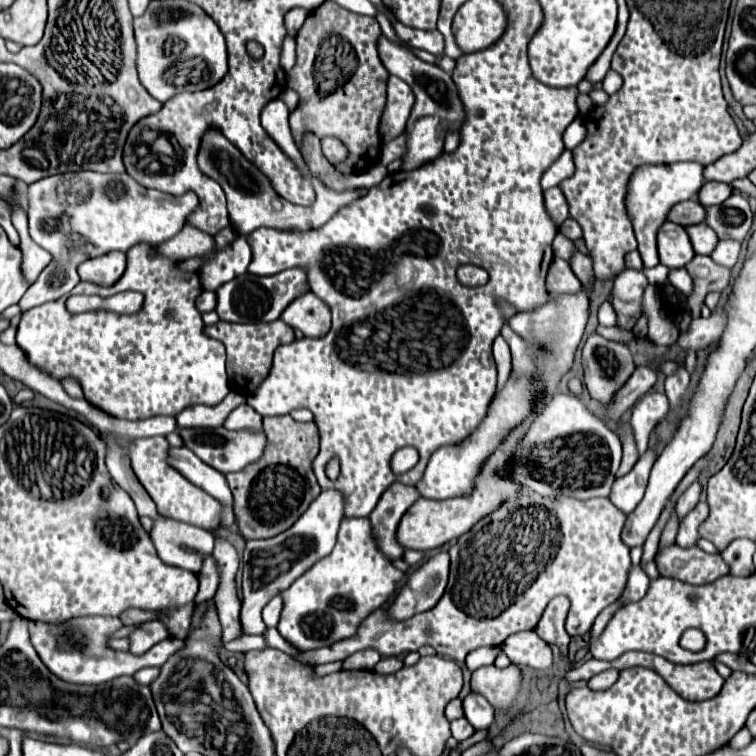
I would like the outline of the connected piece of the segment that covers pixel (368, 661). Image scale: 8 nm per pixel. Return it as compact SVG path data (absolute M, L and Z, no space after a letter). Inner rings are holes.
M363 649L363 651L357 651L351 657L347 657L343 663L343 669L373 669L379 659L381 659L379 651Z

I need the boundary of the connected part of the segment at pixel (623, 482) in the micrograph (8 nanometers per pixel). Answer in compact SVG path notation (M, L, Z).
M649 447L647 453L635 463L635 467L625 477L615 479L609 499L625 514L633 511L637 507L637 503L641 501L653 463L655 463L655 451Z

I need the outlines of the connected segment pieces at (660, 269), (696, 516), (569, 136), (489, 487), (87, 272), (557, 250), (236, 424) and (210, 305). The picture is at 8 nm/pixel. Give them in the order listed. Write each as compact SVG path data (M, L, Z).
M655 265L653 269L643 269L643 273L647 275L649 283L655 285L655 287L661 287L665 281L667 281L667 275L669 275L669 269L665 265Z
M701 501L701 503L699 503L699 505L683 519L683 521L681 521L675 543L677 543L679 547L683 547L683 549L695 547L697 541L701 539L699 527L701 527L701 523L703 523L707 517L709 517L709 505Z
M575 119L575 121L567 127L567 131L565 131L565 135L563 135L563 141L565 141L565 147L567 147L567 149L575 149L579 143L585 141L585 137L587 137L587 129L585 129L583 121L581 121L581 119Z
M483 467L481 473L477 475L477 481L473 483L473 493L467 493L465 497L453 497L447 501L429 501L429 499L415 501L399 523L397 539L405 549L421 549L421 551L437 549L473 529L473 525L477 525L481 517L487 517L489 513L493 513L493 509L499 509L505 501L517 499L521 495L521 489L523 485L517 483L513 477L505 481L491 469Z
M113 251L97 259L87 259L79 267L81 281L93 281L97 285L113 285L125 271L125 253Z
M557 233L555 241L553 241L553 253L555 253L555 257L561 257L561 259L569 261L575 251L577 251L575 243L571 239L567 239L563 233Z
M243 403L229 413L223 427L235 429L235 431L237 429L261 429L261 415L253 407L249 407L247 403Z
M205 291L205 295L201 295L201 297L197 299L197 309L199 309L201 313L205 313L205 311L213 311L215 307L217 307L217 295L215 295L215 293Z

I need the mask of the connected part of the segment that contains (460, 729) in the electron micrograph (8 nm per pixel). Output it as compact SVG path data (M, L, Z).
M465 717L451 721L451 735L453 735L457 741L469 739L473 733L475 733L475 729L469 725L469 721L467 721Z

